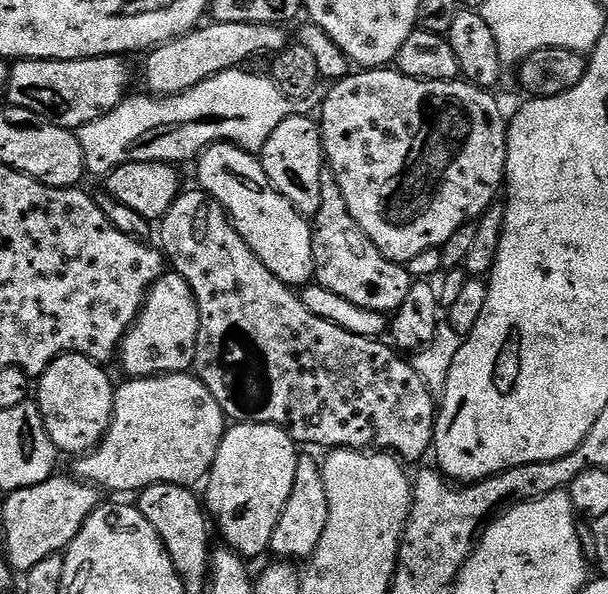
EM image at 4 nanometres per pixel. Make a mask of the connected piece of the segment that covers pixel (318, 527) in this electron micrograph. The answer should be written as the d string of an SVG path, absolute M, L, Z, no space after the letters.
M297 455L294 486L290 489L290 498L286 498L282 518L278 518L278 526L274 526L271 555L284 562L307 561L314 554L318 542L322 542L322 530L326 530L329 518L330 506L326 502L326 482L321 461L312 456Z

